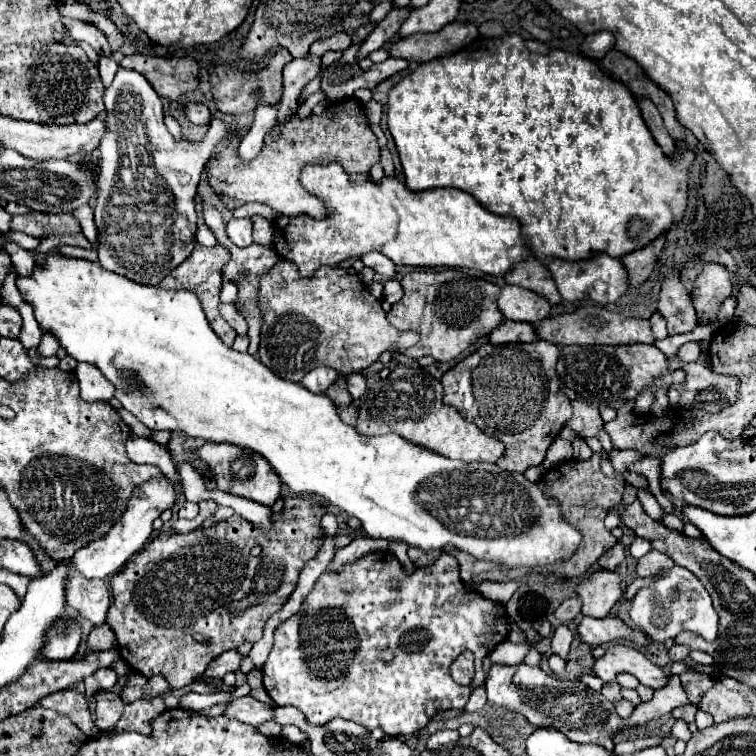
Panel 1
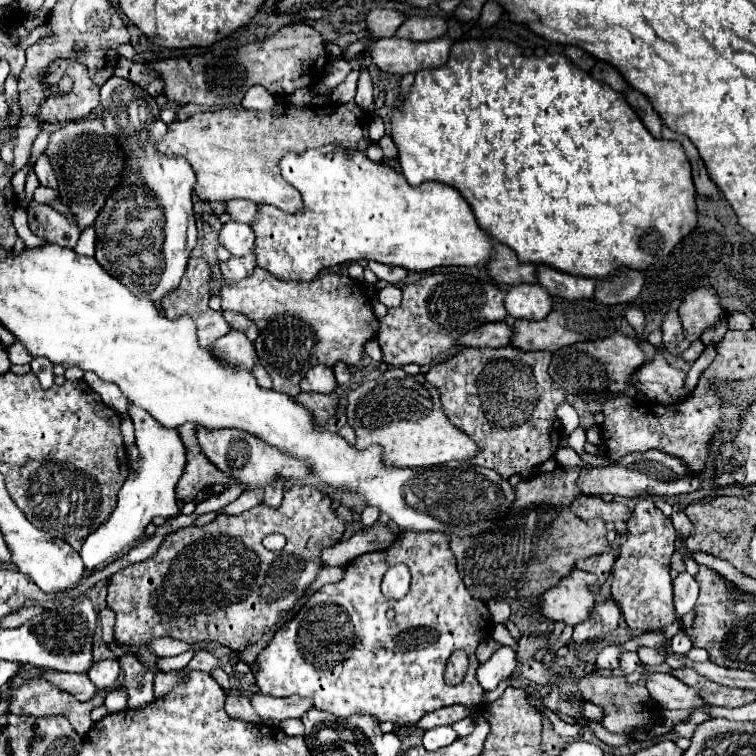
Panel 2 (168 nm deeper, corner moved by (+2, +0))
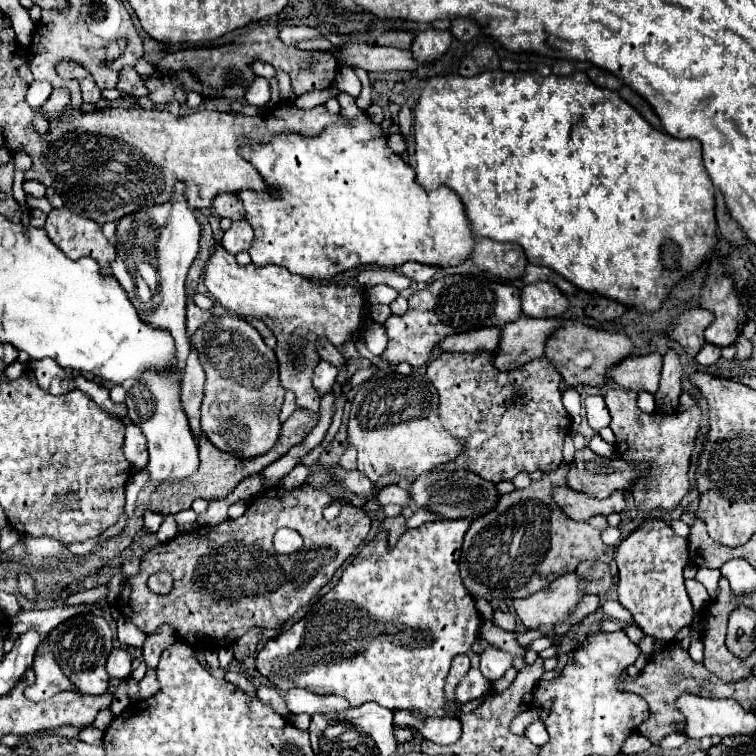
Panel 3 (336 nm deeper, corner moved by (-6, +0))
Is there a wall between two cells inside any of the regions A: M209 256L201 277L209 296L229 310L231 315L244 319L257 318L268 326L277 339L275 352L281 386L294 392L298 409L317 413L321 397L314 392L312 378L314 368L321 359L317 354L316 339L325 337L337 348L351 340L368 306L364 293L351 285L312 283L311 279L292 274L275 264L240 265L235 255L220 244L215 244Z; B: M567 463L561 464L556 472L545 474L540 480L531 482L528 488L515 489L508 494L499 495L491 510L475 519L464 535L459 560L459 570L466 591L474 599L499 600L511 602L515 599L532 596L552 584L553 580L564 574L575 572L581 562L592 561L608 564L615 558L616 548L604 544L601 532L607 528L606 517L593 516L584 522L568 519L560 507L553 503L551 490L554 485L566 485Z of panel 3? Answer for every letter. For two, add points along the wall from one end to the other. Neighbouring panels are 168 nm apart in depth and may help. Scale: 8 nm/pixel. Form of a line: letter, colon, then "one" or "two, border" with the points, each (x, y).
A: one
B: one

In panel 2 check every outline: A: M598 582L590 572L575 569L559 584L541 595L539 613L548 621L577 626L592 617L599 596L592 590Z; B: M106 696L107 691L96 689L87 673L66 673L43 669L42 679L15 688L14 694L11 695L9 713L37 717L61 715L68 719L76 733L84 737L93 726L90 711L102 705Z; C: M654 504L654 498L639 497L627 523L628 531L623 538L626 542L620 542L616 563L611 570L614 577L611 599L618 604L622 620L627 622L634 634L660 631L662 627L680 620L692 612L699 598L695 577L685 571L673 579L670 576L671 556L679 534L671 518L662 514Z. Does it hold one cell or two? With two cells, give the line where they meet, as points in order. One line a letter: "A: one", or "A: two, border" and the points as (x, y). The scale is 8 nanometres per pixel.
A: one
B: two, border (42, 679), (46, 679), (65, 691), (69, 691), (81, 701), (90, 700), (98, 690)
C: two, border (673, 579), (672, 610), (678, 619)

